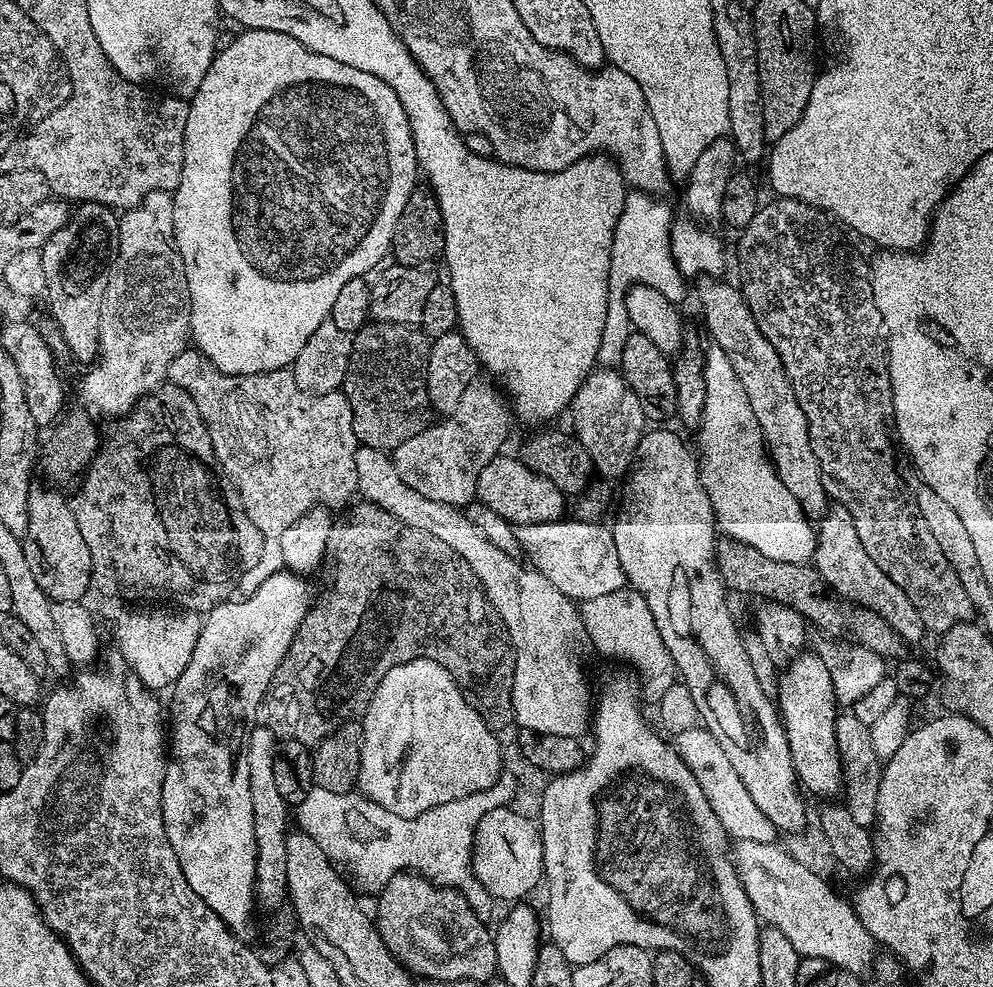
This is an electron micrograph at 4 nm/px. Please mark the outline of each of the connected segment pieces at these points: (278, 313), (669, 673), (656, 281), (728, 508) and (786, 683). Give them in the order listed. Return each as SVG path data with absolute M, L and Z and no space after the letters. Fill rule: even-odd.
M250 28L239 33L228 45L221 47L215 58L212 60L210 70L202 78L202 82L197 86L196 93L190 98L188 106L188 117L186 118L186 130L184 131L184 165L180 171L180 182L174 189L174 199L172 202L172 230L174 233L174 243L177 252L179 252L184 263L184 273L188 283L188 294L190 297L190 336L200 347L200 352L213 364L217 373L226 376L257 376L259 372L269 372L292 365L298 358L298 350L306 346L306 338L318 330L332 315L334 298L338 298L338 290L346 286L346 282L359 280L367 277L371 268L379 269L381 267L380 259L386 257L392 251L392 239L398 218L406 206L406 202L412 197L416 184L416 172L418 176L418 161L416 158L416 144L412 140L412 128L408 124L408 115L404 113L402 102L394 94L394 90L386 82L382 82L374 74L366 70L354 70L354 66L346 66L334 58L326 58L317 52L311 52L302 42L298 42L292 36L278 34L274 30L258 30Z
M620 589L604 596L585 600L579 607L587 639L602 654L628 662L640 671L642 694L659 703L663 694L676 683L678 673L673 656L666 649L659 624L654 622L646 600L635 589Z
M640 192L632 195L625 199L609 248L609 290L621 289L626 292L631 284L641 283L664 294L672 304L681 305L688 294L688 282L676 260L672 258L670 212L658 201L646 197L649 195Z
M715 346L709 349L704 356L706 402L704 413L700 415L698 431L700 444L704 447L704 460L702 456L704 489L712 503L719 531L725 537L754 546L754 550L766 554L766 558L774 558L778 562L807 564L818 552L817 529L815 527L812 529L813 521L805 515L798 502L778 487L773 463L766 455L764 431L758 426L758 418L754 418L754 410L750 406L750 398L742 382L738 382L738 378L732 375L732 363L728 361L722 349Z
M804 650L793 659L787 668L779 673L780 685L774 691L778 701L780 718L784 722L786 742L790 746L790 758L794 762L796 778L805 793L813 792L816 796L836 798L841 795L844 786L844 767L838 754L838 738L834 738L834 726L838 715L838 705L834 694L834 678L830 678L830 670L826 670L826 662L815 651Z

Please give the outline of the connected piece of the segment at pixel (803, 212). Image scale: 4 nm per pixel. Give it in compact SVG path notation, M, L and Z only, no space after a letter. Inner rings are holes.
M781 196L774 199L776 200L766 205L763 203L756 210L750 222L744 225L739 233L739 236L741 236L738 240L738 262L742 270L740 290L761 334L767 338L770 344L774 346L775 352L779 354L783 368L790 378L794 394L798 398L798 406L802 406L802 414L806 414L806 422L810 430L810 446L813 448L818 466L821 467L825 490L835 503L837 500L848 511L848 516L852 519L849 520L850 526L858 534L858 542L862 542L869 561L881 568L885 576L889 576L904 591L906 598L910 598L910 602L918 610L925 629L929 633L939 634L950 630L950 626L971 621L974 616L974 609L970 598L966 598L966 590L962 586L962 582L958 582L958 574L954 574L954 566L950 566L950 562L946 562L946 554L942 554L942 549L938 547L938 542L934 539L934 533L926 526L926 521L923 520L918 506L905 489L898 471L896 452L892 449L892 436L888 433L888 416L893 415L892 383L888 373L887 335L883 326L885 319L885 312L883 311L885 308L880 308L880 299L878 298L880 268L888 268L888 258L883 251L876 249L880 246L880 236L865 234L864 228L858 226L849 228L848 217L841 217L836 221L828 218L828 221L825 222L823 211L816 205L809 204L808 201ZM844 237L846 237L848 246L846 250L840 250L834 241L840 242Z

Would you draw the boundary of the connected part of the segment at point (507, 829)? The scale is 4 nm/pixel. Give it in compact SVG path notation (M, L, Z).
M509 806L490 810L476 827L472 843L472 869L478 882L482 882L482 886L486 886L486 890L492 895L493 901L523 901L525 899L523 896L530 895L539 884L541 887L544 880L544 851L542 850L539 823L530 818L522 817Z

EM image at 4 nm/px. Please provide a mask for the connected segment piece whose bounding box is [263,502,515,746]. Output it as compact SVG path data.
M353 503L347 509L347 512L349 512L345 520L337 519L333 523L330 538L326 538L322 573L324 572L324 580L328 583L328 592L322 593L321 596L319 593L315 597L306 618L302 618L302 622L298 626L294 642L290 642L290 650L286 650L286 658L282 658L278 670L274 670L274 678L270 682L268 695L265 696L263 702L266 712L268 708L268 720L266 720L268 729L277 738L297 740L303 744L315 746L324 740L338 725L344 724L347 720L361 717L364 714L368 709L374 691L377 690L379 682L385 676L386 670L394 670L394 666L411 660L438 662L438 666L445 668L454 678L456 685L462 690L466 702L470 702L470 706L474 706L474 710L488 723L489 728L497 730L513 723L511 690L514 688L515 651L512 649L506 626L484 595L484 591L473 570L462 556L455 553L450 546L446 546L444 542L438 541L433 535L408 526L405 522L399 521L398 518L392 517L386 510L376 504L359 503Z

